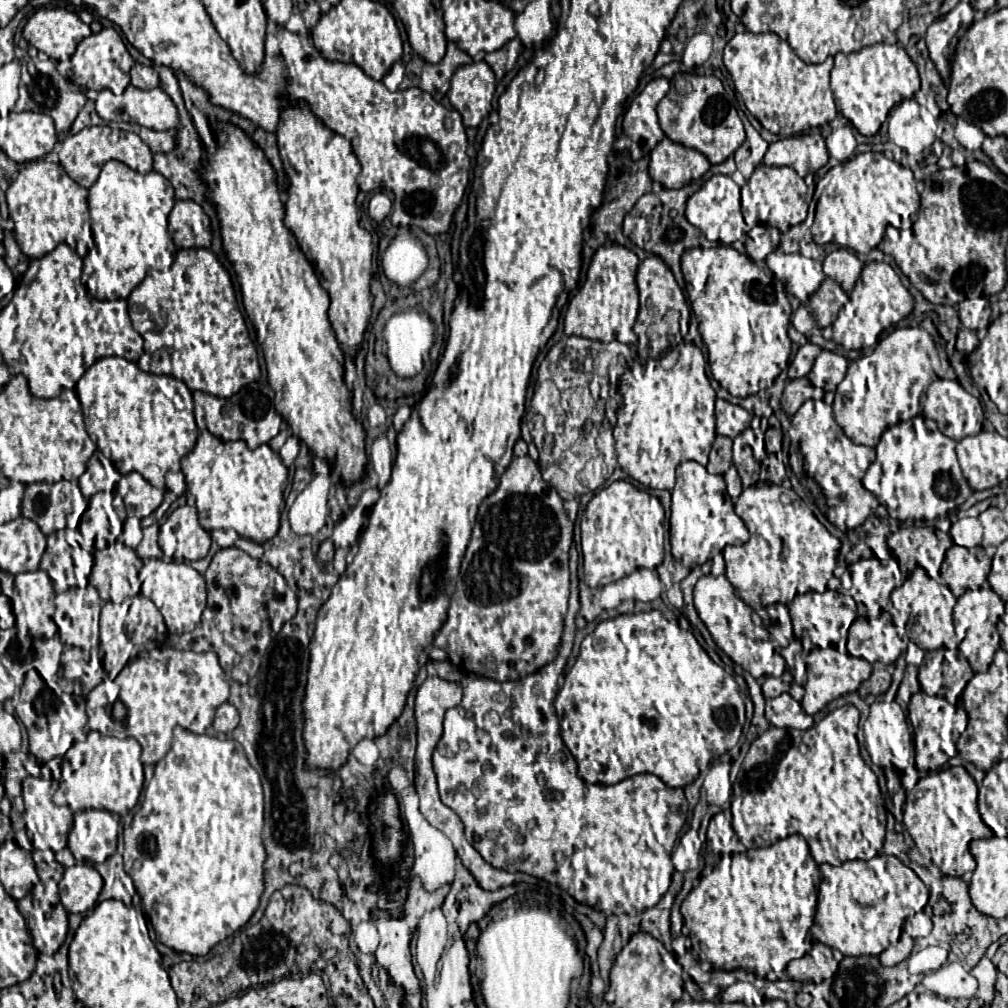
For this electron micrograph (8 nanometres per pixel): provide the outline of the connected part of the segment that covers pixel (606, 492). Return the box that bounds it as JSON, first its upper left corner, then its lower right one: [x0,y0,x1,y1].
[581,482,665,588]

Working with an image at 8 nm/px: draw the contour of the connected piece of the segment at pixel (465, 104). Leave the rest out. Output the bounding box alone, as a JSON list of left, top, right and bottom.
[449,60,495,126]

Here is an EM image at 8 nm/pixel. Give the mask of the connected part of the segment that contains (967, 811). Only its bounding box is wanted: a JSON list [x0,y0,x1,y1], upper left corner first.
[903,766,991,876]

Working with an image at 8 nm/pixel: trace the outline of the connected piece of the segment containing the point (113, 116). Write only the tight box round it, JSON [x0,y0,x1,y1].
[95,86,179,130]

